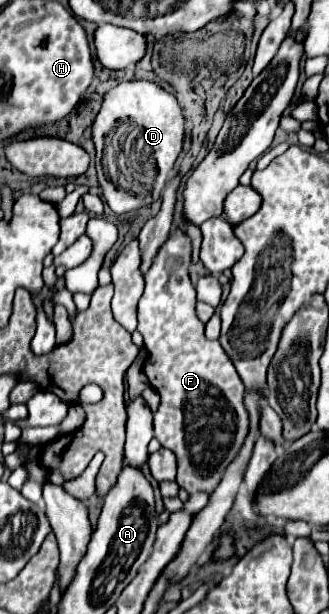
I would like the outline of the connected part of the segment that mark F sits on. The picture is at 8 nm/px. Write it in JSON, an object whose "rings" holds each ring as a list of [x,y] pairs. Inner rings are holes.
{"rings":[[[170,231],[164,245],[158,249],[152,259],[150,269],[146,271],[146,289],[138,303],[138,331],[144,337],[144,347],[148,351],[144,373],[150,385],[160,395],[160,407],[154,413],[154,437],[162,447],[170,449],[178,461],[178,479],[176,483],[188,495],[204,491],[212,493],[226,467],[236,459],[246,435],[248,435],[248,411],[244,409],[244,385],[224,353],[220,341],[208,341],[204,337],[204,323],[196,315],[196,291],[190,281],[192,265],[192,239],[182,231]]]}

